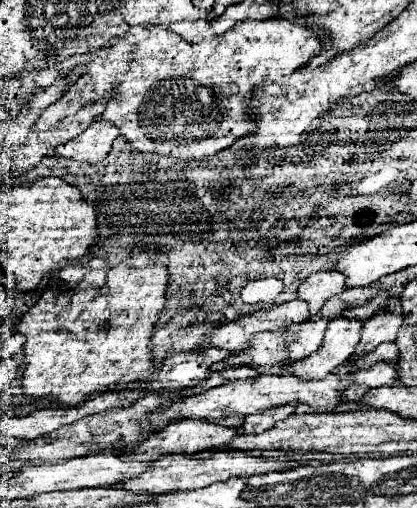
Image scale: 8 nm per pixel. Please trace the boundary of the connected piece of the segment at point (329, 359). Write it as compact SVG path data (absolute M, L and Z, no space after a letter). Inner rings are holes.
M334 318L328 322L328 330L318 354L312 354L306 360L300 360L292 366L298 378L326 378L336 366L344 364L360 340L362 322L350 318Z

